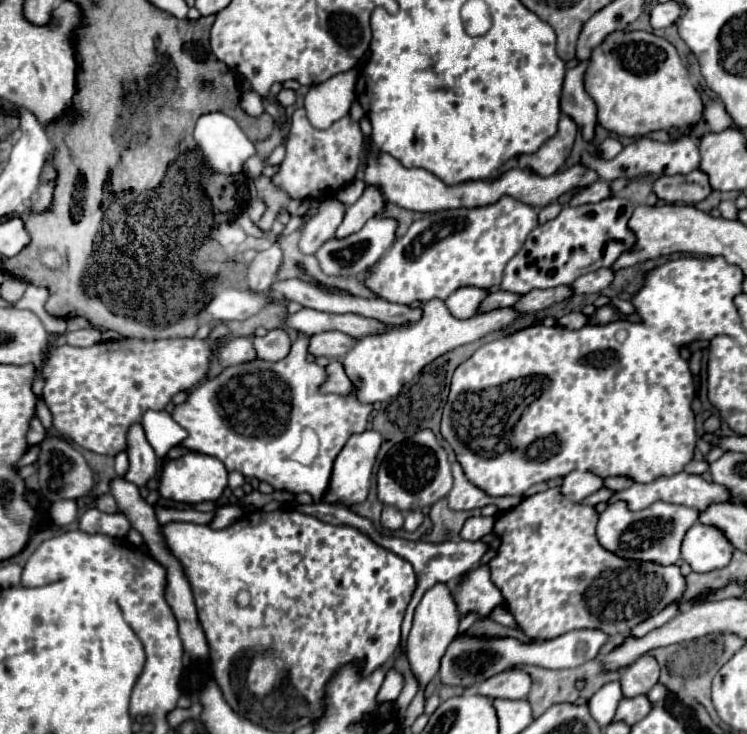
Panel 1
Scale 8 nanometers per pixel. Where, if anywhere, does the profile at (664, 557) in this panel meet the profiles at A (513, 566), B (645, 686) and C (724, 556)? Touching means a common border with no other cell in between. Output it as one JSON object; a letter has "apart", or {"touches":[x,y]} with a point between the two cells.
{"A":{"touches":[624,557]},"B":"apart","C":{"touches":[683,539]}}

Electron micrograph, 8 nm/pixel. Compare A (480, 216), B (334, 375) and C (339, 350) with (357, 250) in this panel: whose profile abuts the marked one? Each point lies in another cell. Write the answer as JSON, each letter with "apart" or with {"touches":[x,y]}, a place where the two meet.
{"A":{"touches":[379,258]},"B":"apart","C":"apart"}

